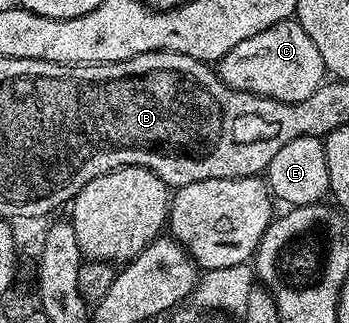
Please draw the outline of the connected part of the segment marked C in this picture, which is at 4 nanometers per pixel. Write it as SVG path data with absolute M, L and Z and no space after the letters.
M295 20L271 24L259 36L235 44L227 56L216 63L217 74L231 88L246 90L252 94L262 94L280 102L302 102L307 100L326 81L327 71L319 48L311 44L311 36Z

